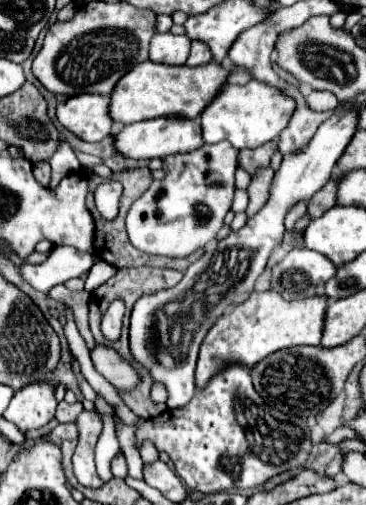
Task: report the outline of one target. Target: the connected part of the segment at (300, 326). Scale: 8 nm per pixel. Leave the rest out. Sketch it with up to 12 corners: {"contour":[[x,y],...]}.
{"contour":[[250,293],[202,341],[196,385],[230,361],[320,345],[326,295]]}

